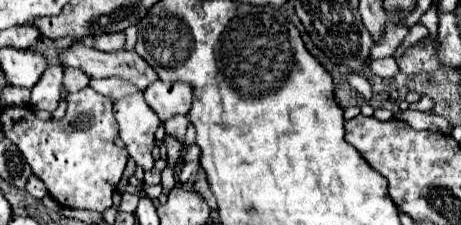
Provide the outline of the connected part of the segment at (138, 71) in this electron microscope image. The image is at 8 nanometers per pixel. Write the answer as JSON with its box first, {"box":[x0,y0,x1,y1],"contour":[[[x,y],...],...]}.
{"box":[58,43,158,91],"contour":[[[76,43],[76,45],[60,51],[58,59],[60,59],[62,67],[80,69],[90,79],[118,77],[118,79],[124,79],[124,81],[136,85],[142,91],[158,79],[156,71],[136,51],[102,53],[92,47],[86,47],[84,43]]]}

